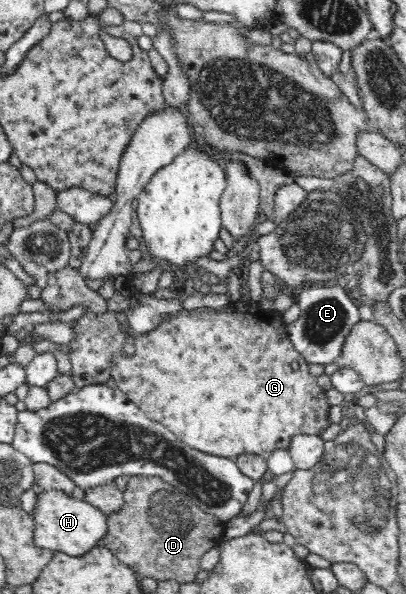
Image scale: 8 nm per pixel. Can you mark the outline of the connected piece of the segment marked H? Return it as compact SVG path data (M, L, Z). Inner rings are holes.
M46 491L38 496L33 521L35 522L35 545L41 549L50 549L54 553L64 553L69 557L85 557L100 546L108 534L108 516L86 501L78 501L58 491Z

